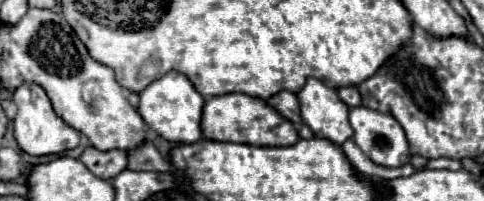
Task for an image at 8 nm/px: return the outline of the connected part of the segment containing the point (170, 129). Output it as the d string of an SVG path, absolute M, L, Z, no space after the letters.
M168 72L160 80L154 80L140 92L138 114L144 118L148 128L158 132L162 138L170 142L192 144L202 138L200 132L200 116L202 116L204 98L194 90L192 82L180 72Z

